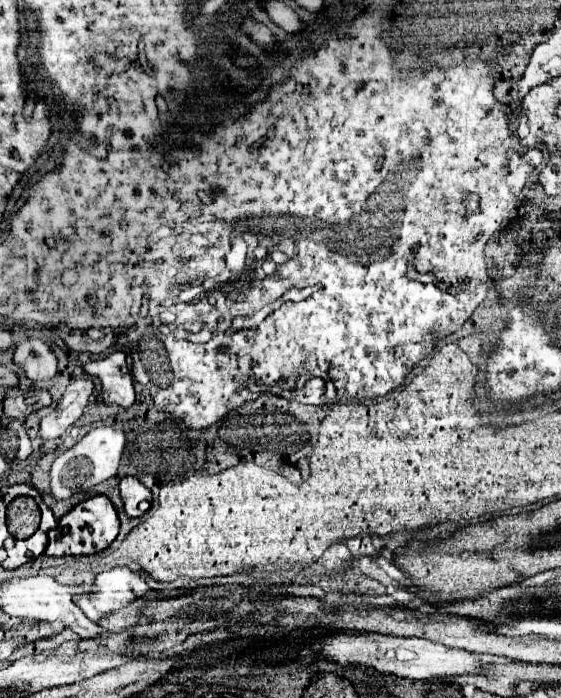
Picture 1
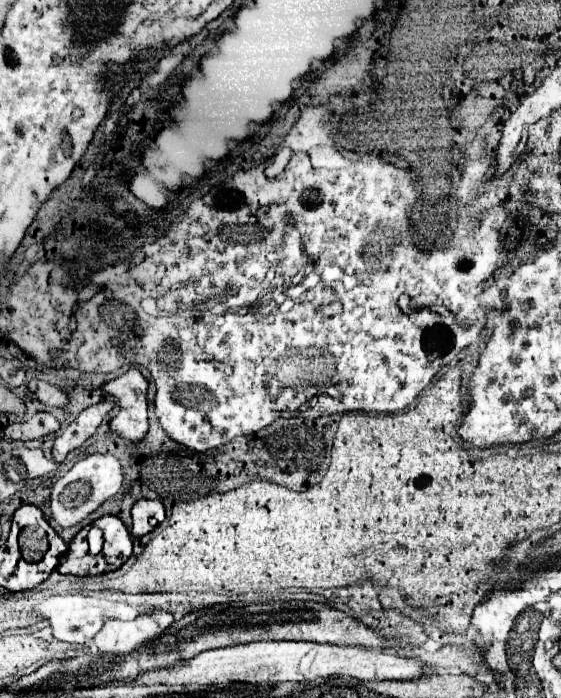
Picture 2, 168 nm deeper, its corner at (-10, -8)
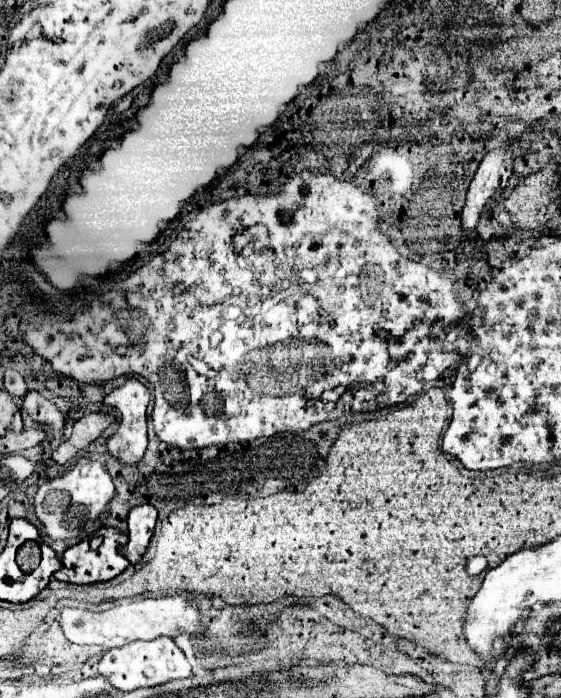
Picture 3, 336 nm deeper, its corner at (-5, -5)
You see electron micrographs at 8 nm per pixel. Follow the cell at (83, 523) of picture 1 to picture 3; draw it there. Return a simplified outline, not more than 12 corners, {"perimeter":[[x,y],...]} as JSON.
{"perimeter":[[101,528],[89,542],[63,554],[55,578],[71,584],[107,582],[129,562],[119,552],[127,536]]}

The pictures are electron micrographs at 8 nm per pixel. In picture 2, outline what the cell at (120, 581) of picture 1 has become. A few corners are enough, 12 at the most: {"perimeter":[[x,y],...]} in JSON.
{"perimeter":[[160,607],[134,621],[106,619],[94,641],[102,653],[130,653],[164,633]]}

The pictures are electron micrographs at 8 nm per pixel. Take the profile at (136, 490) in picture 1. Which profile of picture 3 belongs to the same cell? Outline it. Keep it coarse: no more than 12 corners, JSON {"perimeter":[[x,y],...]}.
{"perimeter":[[151,504],[129,512],[125,554],[137,564],[153,536],[157,510]]}

